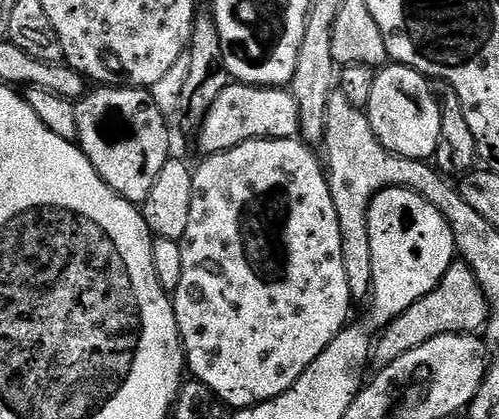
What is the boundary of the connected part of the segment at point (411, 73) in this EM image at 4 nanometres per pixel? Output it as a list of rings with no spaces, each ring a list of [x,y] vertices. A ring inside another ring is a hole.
[[[384,65],[373,80],[373,93],[369,95],[369,104],[365,108],[365,113],[377,140],[381,140],[381,144],[385,144],[389,152],[406,158],[434,159],[437,152],[437,140],[441,140],[441,108],[439,101],[435,99],[432,83],[426,74],[408,66]]]

